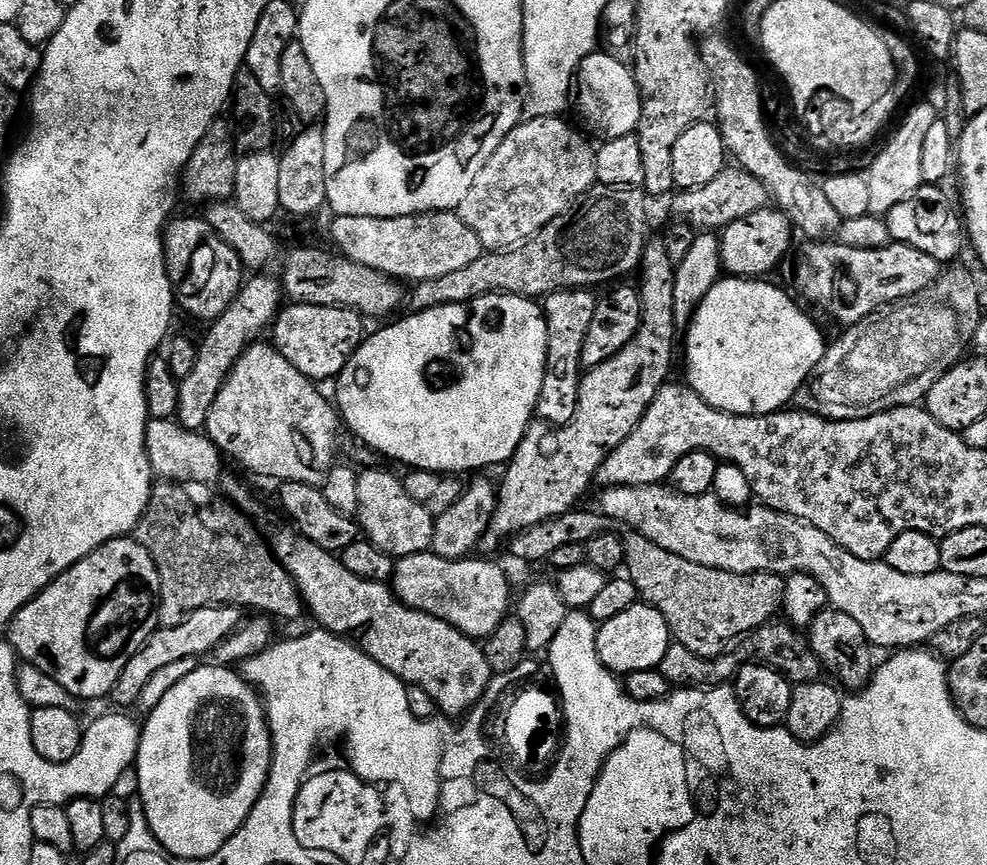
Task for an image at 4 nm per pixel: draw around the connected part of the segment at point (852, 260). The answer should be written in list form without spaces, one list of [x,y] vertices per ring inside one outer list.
[[[808,242],[796,264],[796,280],[808,300],[821,304],[838,323],[851,326],[874,310],[926,290],[940,277],[941,261],[895,242],[878,250],[856,250],[839,242]]]

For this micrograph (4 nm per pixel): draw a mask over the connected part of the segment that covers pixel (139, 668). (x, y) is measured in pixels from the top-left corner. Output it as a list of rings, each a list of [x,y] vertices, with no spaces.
[[[218,606],[206,610],[194,610],[186,622],[179,626],[157,628],[156,633],[146,638],[146,646],[134,654],[122,666],[122,674],[118,674],[118,682],[114,682],[114,690],[110,697],[111,703],[120,710],[128,710],[136,705],[138,698],[142,698],[142,690],[150,683],[150,677],[157,671],[171,666],[174,662],[182,662],[182,658],[203,658],[204,655],[215,653],[216,648],[230,634],[234,634],[242,623],[241,609],[230,606]]]

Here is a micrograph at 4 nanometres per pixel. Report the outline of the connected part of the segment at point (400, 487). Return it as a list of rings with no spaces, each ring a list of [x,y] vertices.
[[[368,468],[358,475],[358,510],[355,519],[360,525],[361,533],[378,550],[394,558],[422,554],[431,549],[436,533],[436,517],[426,510],[410,494],[406,494],[403,479],[399,475],[387,472],[384,468]]]

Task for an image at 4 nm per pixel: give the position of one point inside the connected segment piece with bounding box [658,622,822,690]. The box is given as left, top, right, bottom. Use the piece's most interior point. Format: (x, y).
(777, 645)

